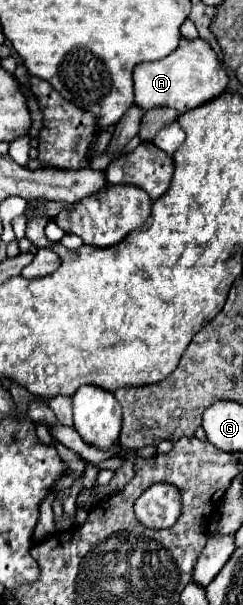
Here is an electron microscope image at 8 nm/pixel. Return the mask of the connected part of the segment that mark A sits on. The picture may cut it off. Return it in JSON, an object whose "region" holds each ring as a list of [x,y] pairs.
{"region":[[[181,37],[177,49],[151,63],[139,63],[133,71],[133,87],[135,87],[135,105],[147,111],[147,107],[159,107],[167,105],[177,109],[177,113],[191,111],[211,97],[217,97],[227,87],[227,73],[219,67],[217,55],[211,49],[211,45],[197,37],[197,39],[185,39]]]}

